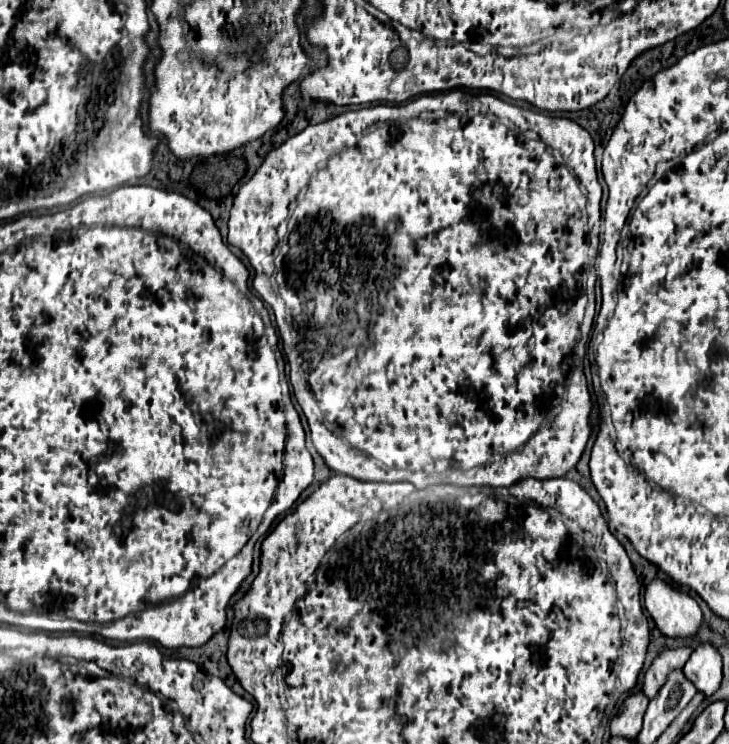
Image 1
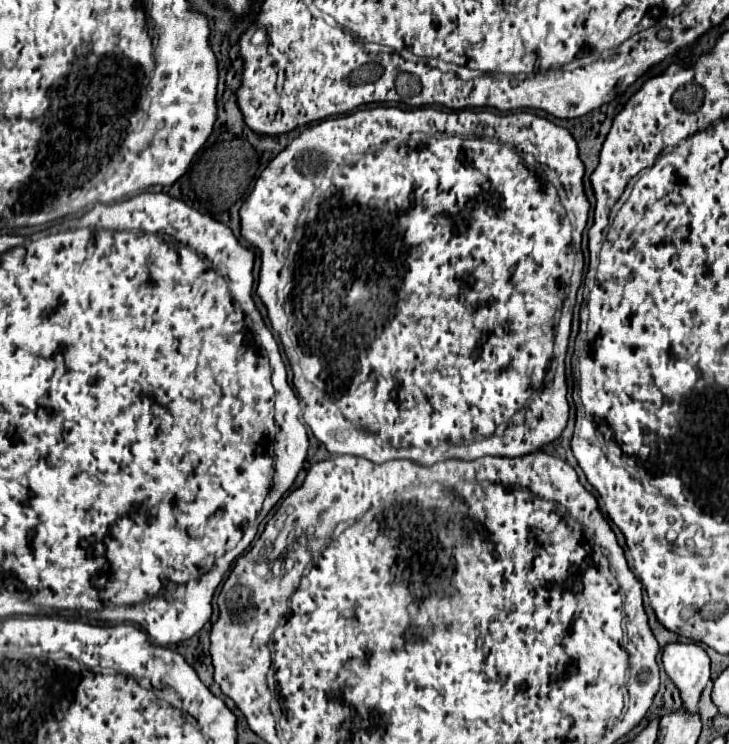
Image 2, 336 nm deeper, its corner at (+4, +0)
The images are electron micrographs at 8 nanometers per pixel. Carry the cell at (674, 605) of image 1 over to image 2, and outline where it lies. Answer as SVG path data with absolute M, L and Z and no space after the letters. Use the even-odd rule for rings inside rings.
M669 642L663 648L663 668L681 692L683 706L689 712L697 710L699 696L709 680L709 656L693 642Z

